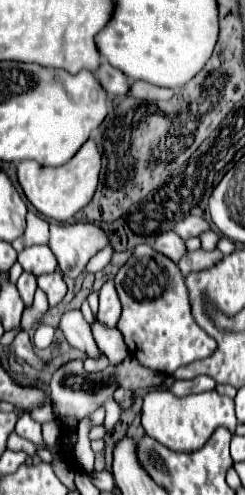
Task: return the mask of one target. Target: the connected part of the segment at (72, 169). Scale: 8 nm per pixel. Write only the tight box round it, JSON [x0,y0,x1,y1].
[17,140,101,222]

